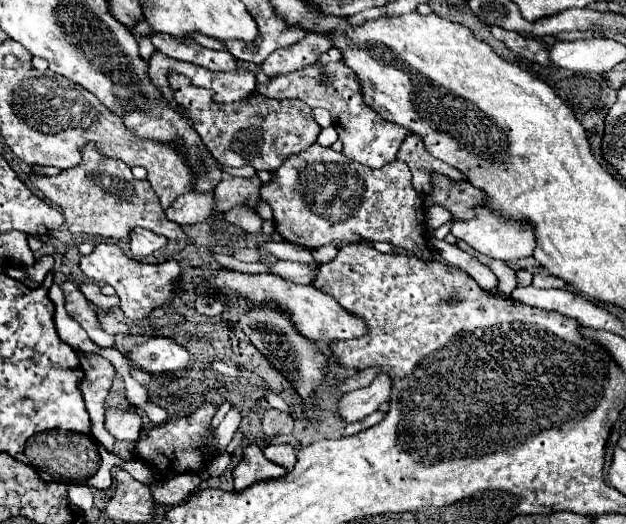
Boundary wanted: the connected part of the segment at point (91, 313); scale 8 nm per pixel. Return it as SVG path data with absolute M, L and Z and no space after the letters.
M67 280L65 286L63 286L63 292L65 292L65 306L67 306L67 312L85 328L85 332L89 334L89 338L97 344L97 346L103 346L103 348L109 348L109 346L115 346L113 342L113 336L107 334L99 320L97 320L97 312L89 306L89 302L85 300L85 296L77 290L77 286Z

